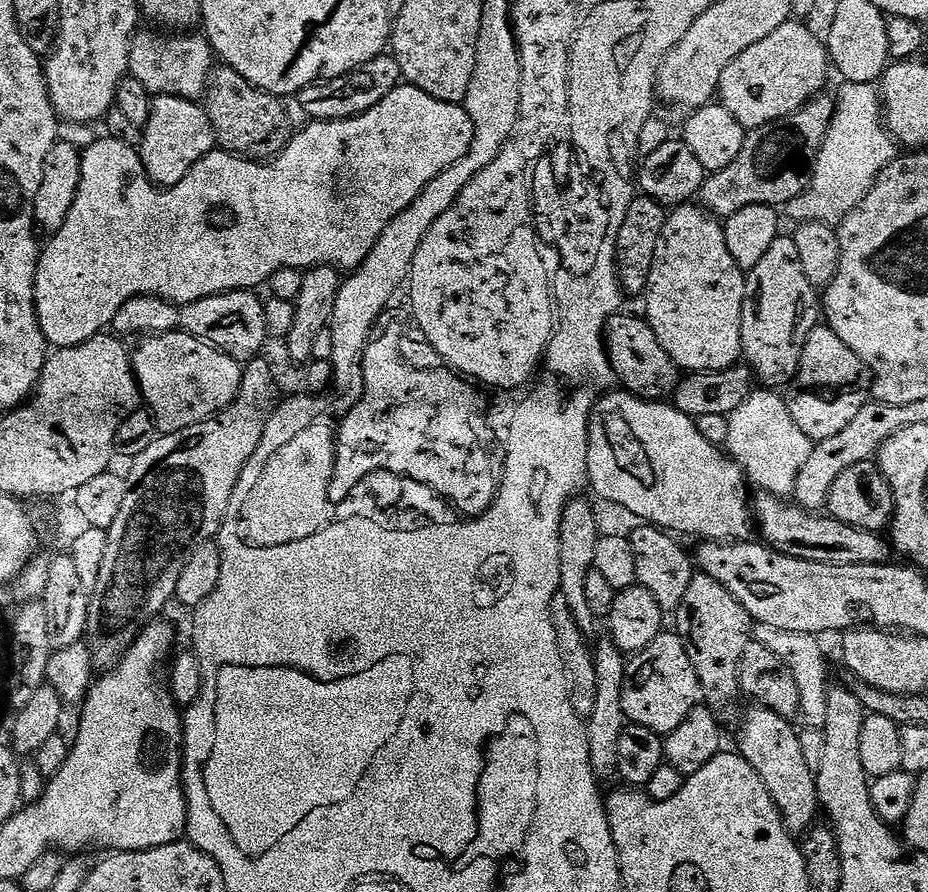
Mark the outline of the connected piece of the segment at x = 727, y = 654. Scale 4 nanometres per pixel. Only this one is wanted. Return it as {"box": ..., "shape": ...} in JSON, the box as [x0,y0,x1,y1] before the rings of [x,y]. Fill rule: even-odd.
{"box":[674,571,753,714],"shape":[[[697,571],[674,616],[674,631],[682,638],[690,666],[694,666],[694,674],[698,674],[703,703],[717,714],[730,711],[736,699],[742,696],[739,662],[747,644],[753,641],[751,614],[734,594],[730,594],[730,590],[726,590],[726,586],[722,586],[722,582],[714,582],[714,578]]]}

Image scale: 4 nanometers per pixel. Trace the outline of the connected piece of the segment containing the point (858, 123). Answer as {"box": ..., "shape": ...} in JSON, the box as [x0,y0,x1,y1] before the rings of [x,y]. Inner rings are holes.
{"box":[786,83,898,222],"shape":[[[845,83],[843,87],[836,100],[836,112],[832,116],[824,145],[812,166],[808,191],[806,195],[794,198],[786,205],[786,212],[796,222],[831,221],[832,203],[835,200],[860,200],[872,189],[880,171],[898,155],[897,141],[892,139],[884,127],[882,96],[877,85]],[[808,200],[812,203],[809,208]]]}

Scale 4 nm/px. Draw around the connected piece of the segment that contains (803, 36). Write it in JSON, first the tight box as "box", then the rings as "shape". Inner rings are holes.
{"box":[718,18,830,130],"shape":[[[796,18],[786,21],[774,34],[762,38],[762,42],[754,42],[750,50],[738,54],[726,66],[720,79],[718,100],[745,130],[760,128],[771,120],[798,112],[825,91],[824,83],[830,73],[828,50],[825,41],[821,37],[819,40],[804,24],[807,23]]]}

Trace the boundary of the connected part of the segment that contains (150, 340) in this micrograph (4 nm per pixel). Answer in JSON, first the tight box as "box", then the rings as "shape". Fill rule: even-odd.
{"box":[132,330,242,434],"shape":[[[177,330],[163,332],[161,336],[150,336],[143,341],[140,349],[135,349],[132,367],[136,369],[136,380],[140,384],[140,395],[147,411],[152,413],[156,422],[156,431],[160,434],[186,430],[190,426],[198,426],[198,422],[206,422],[211,416],[217,416],[226,406],[234,402],[240,389],[242,374],[241,361],[230,358],[222,350],[189,332]]]}

